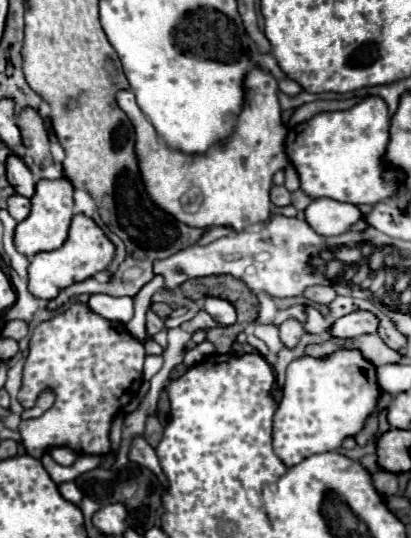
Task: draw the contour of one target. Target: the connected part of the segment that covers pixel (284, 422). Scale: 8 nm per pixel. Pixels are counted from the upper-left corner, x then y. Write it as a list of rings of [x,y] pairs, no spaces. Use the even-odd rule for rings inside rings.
[[[342,348],[328,356],[300,356],[286,368],[282,400],[274,412],[272,448],[282,464],[296,466],[304,458],[338,450],[348,436],[356,436],[380,398],[376,368],[360,350]]]

